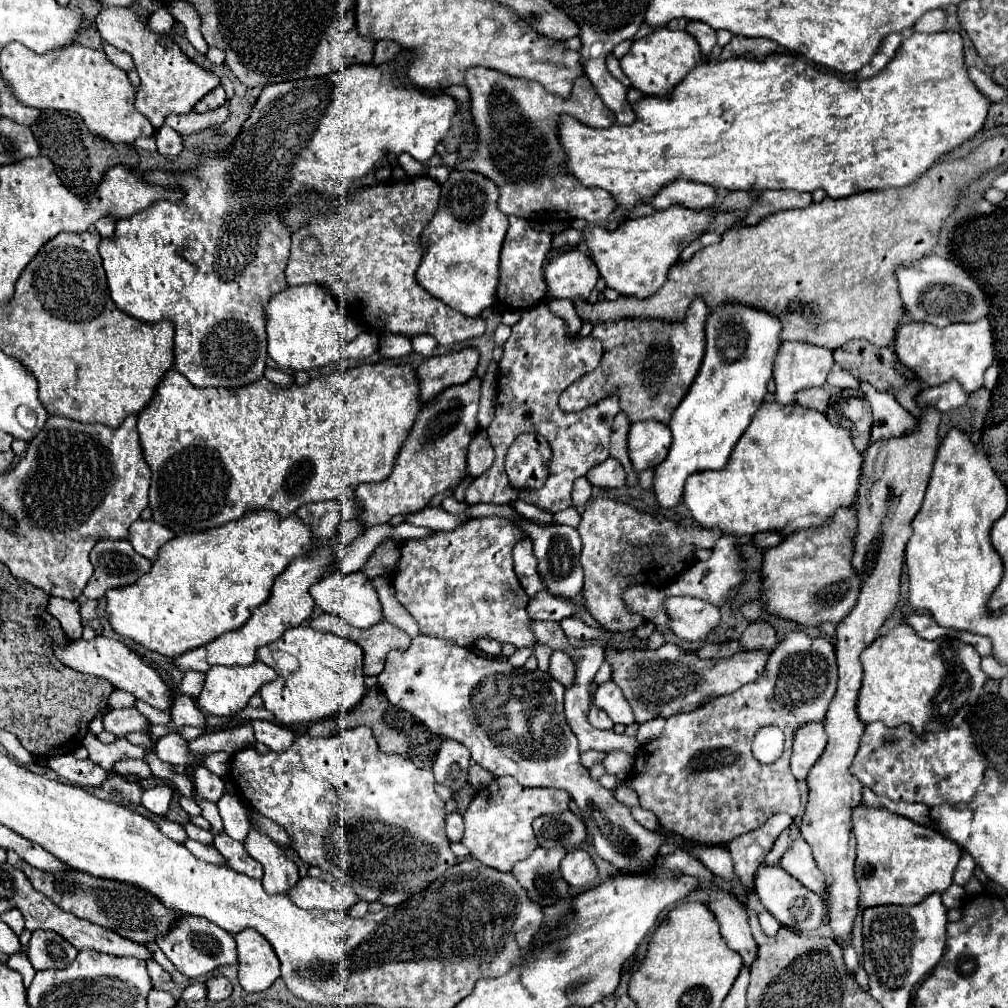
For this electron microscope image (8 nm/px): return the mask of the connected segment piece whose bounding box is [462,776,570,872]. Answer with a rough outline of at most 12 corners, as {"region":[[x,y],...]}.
{"region":[[510,776],[478,790],[462,844],[510,872],[539,846],[534,818],[568,810],[558,788]]}

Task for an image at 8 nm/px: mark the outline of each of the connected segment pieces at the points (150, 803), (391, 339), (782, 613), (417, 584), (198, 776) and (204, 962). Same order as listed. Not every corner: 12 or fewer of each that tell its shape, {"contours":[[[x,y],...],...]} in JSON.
{"contours":[[[166,786],[144,790],[140,804],[152,814],[169,810],[173,793]],[[382,334],[378,350],[384,358],[402,358],[412,352],[412,340]],[[854,508],[764,552],[762,608],[842,622],[860,582]],[[502,516],[402,544],[398,602],[426,636],[538,644]],[[192,766],[190,776],[202,798],[218,802],[224,780],[206,770]],[[180,916],[156,944],[188,978],[238,962],[234,936]]]}

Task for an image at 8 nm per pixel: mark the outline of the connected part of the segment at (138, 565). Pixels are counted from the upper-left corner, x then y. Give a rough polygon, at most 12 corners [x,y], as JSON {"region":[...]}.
{"region":[[100,540],[82,594],[94,600],[134,584],[150,560],[126,540]]}

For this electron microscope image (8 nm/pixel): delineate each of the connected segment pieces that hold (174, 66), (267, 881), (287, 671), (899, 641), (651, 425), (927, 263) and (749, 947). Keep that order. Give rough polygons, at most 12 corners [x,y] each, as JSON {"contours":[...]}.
{"contours":[[[130,8],[102,10],[96,28],[132,56],[136,108],[160,128],[190,112],[218,76],[150,34]],[[252,822],[246,852],[262,864],[264,890],[286,894],[298,882],[286,846]],[[310,626],[256,650],[260,688],[284,724],[352,710],[362,648]],[[906,624],[862,652],[864,724],[960,726],[986,682],[974,646]],[[656,420],[632,424],[628,452],[634,470],[666,458],[672,432]],[[934,254],[900,264],[904,310],[942,328],[990,312],[978,282]],[[730,894],[710,896],[722,936],[744,966],[758,946],[748,926],[748,910]]]}

